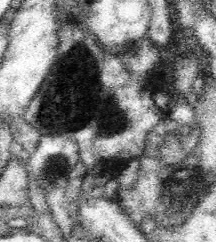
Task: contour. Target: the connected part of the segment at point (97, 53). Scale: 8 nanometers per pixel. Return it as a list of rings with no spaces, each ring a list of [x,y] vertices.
[[[79,20],[61,26],[58,35],[57,63],[53,63],[53,71],[49,71],[35,99],[20,117],[27,124],[37,127],[41,137],[61,135],[77,142],[79,159],[86,169],[80,190],[87,198],[101,198],[105,194],[105,183],[117,177],[128,161],[140,157],[146,147],[148,133],[160,121],[167,119],[167,113],[155,105],[153,95],[165,88],[172,96],[174,91],[170,90],[170,85],[173,81],[165,77],[160,66],[143,78],[129,72],[119,55],[120,51],[113,51],[117,55],[103,53],[103,46],[93,38],[94,35],[83,30]]]

